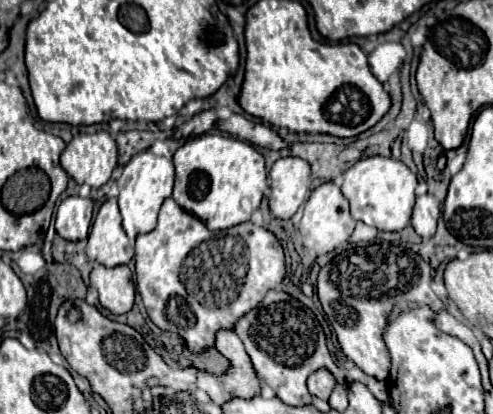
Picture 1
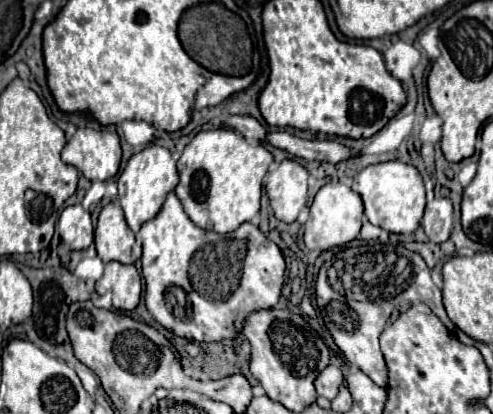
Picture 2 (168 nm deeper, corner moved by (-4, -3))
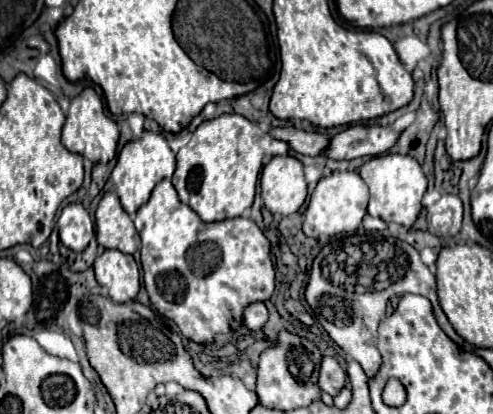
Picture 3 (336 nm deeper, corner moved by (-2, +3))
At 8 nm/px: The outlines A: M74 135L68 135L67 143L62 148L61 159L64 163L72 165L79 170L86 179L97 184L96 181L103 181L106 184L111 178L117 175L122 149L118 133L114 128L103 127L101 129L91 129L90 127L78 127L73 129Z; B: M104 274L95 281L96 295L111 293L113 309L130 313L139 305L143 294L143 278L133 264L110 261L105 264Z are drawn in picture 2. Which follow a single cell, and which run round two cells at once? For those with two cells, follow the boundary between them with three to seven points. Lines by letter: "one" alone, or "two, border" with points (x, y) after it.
A: one
B: one

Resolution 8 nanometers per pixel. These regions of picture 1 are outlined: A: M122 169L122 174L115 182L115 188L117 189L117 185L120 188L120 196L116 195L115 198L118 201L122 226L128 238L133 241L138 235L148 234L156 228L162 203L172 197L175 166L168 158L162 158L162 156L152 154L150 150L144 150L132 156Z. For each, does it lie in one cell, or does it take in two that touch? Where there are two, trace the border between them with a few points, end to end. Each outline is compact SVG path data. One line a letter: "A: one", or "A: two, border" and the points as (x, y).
A: one

